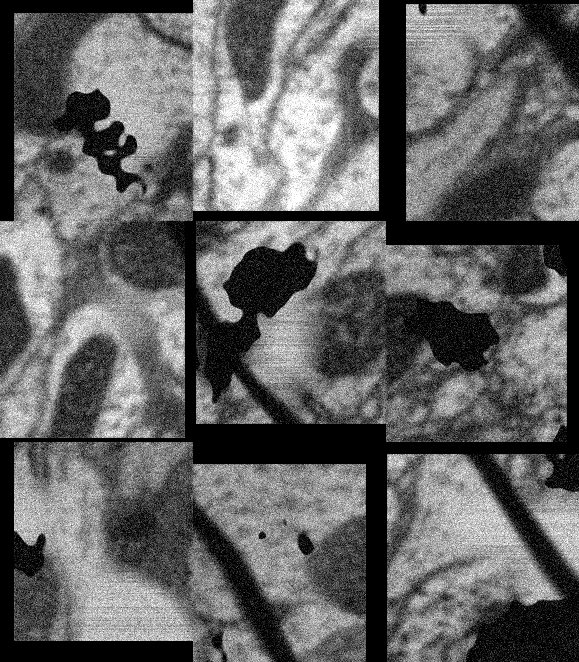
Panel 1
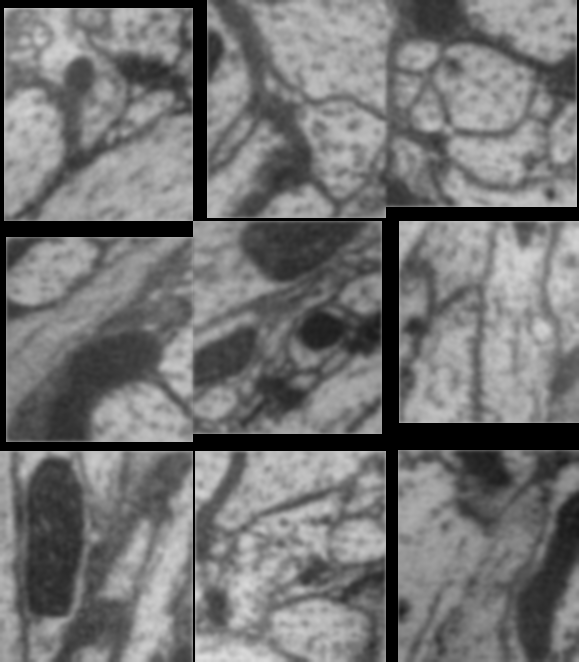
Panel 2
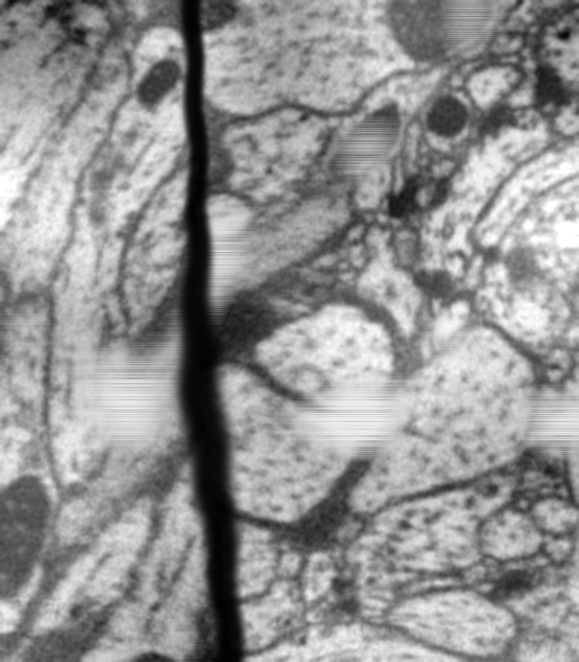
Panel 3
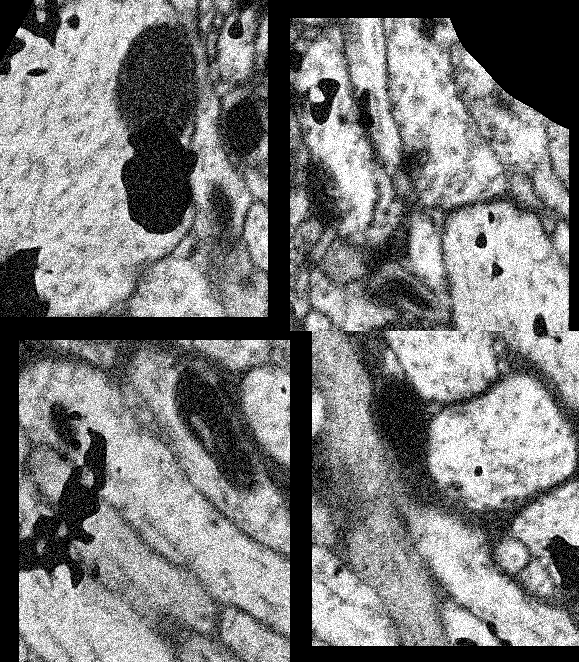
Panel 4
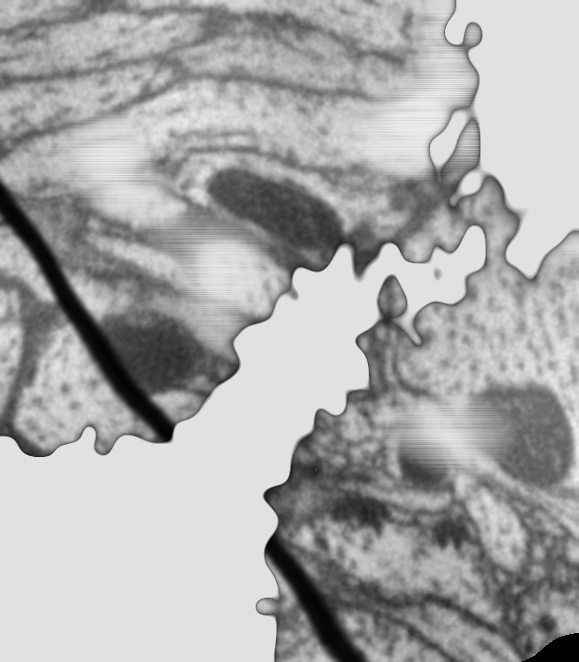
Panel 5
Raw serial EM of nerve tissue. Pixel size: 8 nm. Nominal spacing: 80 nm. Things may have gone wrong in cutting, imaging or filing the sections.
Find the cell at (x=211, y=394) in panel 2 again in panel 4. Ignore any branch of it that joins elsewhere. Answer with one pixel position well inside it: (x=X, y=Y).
(x=261, y=236)

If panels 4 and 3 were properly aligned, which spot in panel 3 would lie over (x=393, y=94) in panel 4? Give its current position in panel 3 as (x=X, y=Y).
(x=536, y=205)

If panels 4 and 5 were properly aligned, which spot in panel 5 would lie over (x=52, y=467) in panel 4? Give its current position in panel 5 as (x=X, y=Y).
(x=392, y=78)

